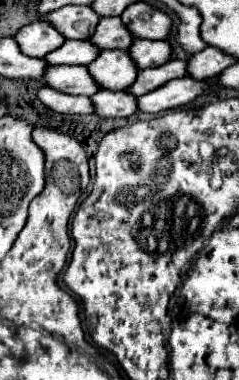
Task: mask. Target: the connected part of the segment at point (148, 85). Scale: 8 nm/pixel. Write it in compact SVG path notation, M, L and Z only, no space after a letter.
M172 59L160 67L154 69L142 69L138 73L138 79L134 81L134 87L130 87L128 91L136 97L146 95L158 87L162 87L164 83L176 79L176 77L186 77L188 75L188 65L182 59Z

